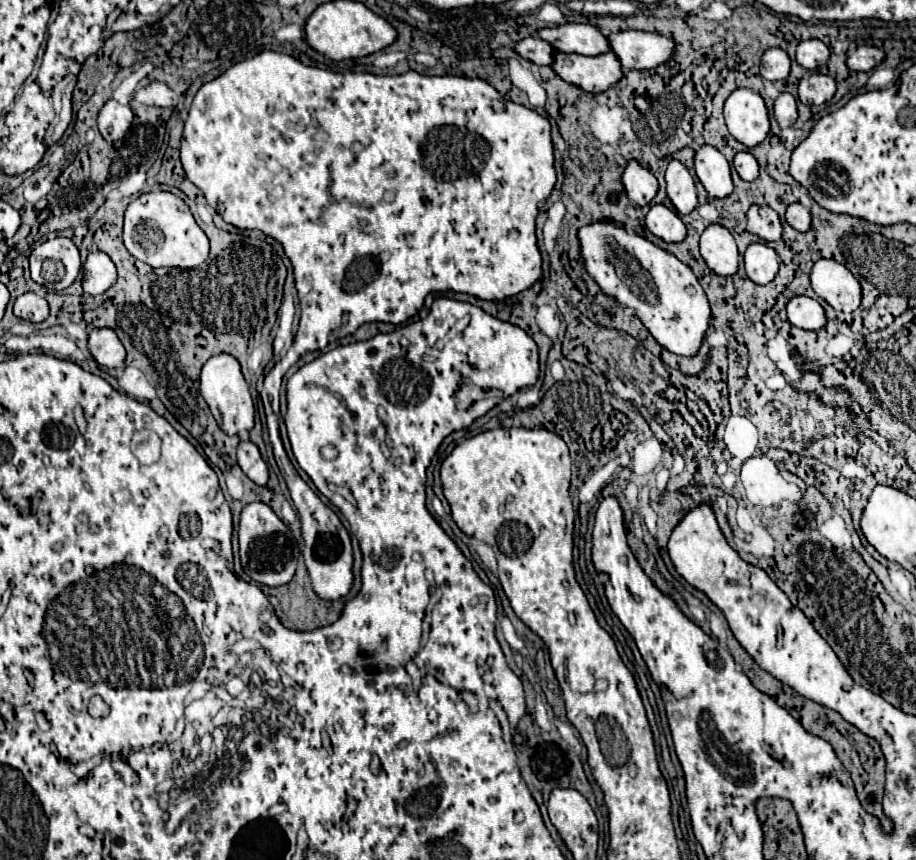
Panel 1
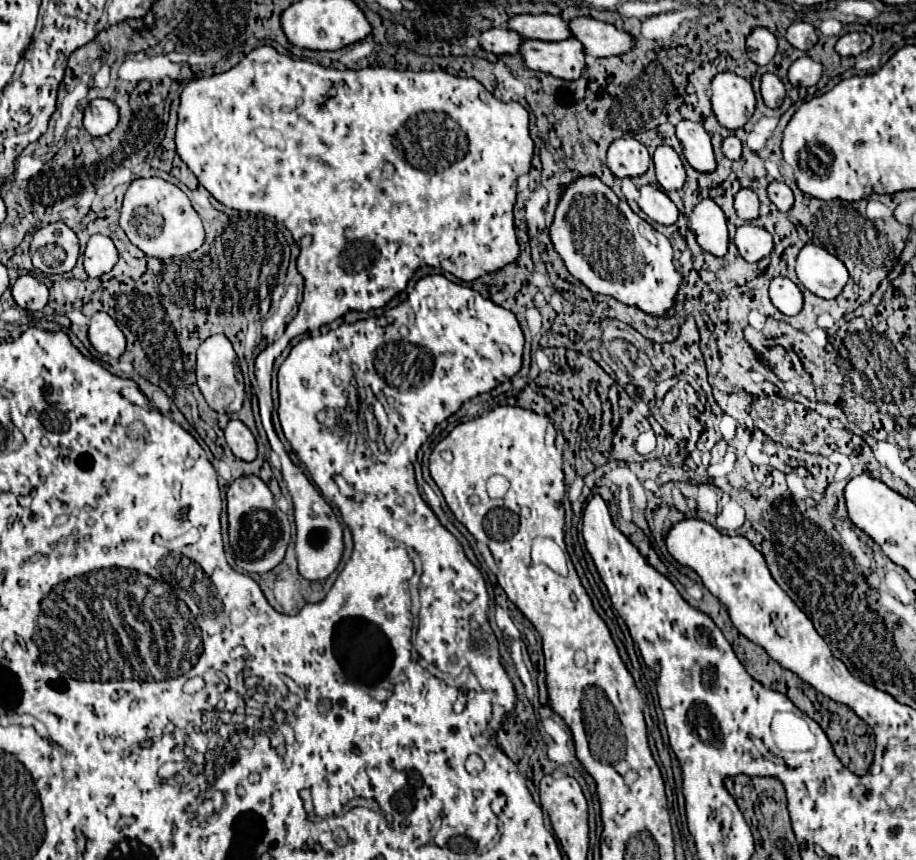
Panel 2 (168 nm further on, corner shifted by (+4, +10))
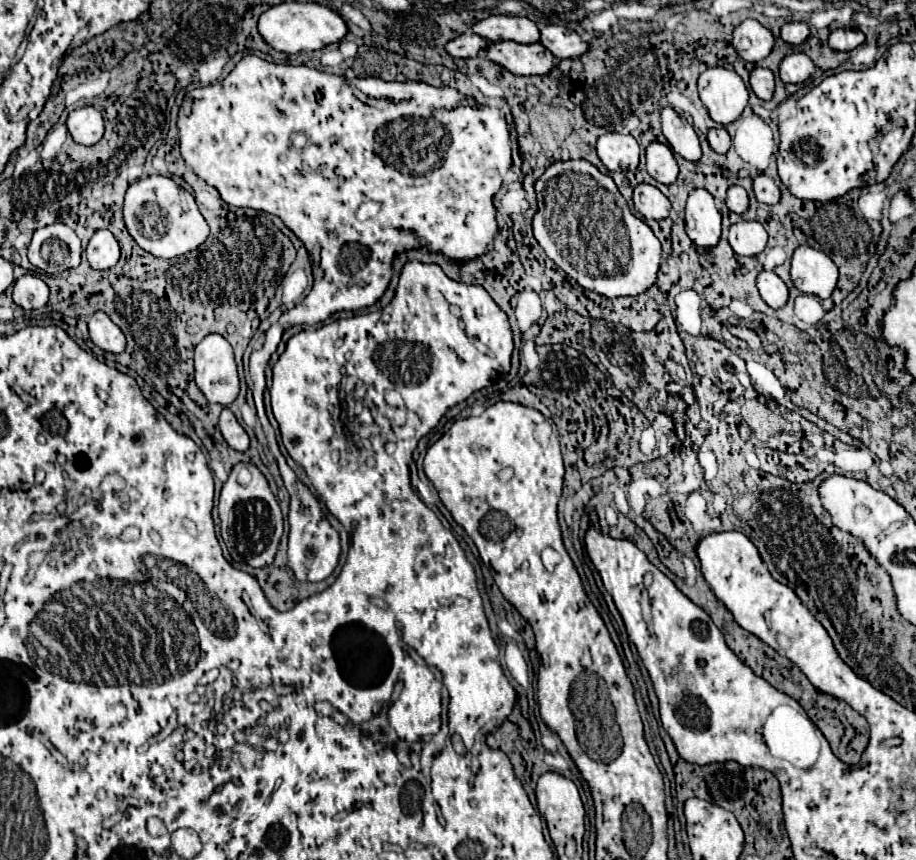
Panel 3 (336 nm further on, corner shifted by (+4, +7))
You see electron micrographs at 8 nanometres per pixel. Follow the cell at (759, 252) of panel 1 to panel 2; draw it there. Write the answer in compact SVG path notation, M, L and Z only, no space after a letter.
M745 224L739 226L733 238L739 254L747 260L747 262L759 262L761 258L769 256L773 250L773 238L765 228L753 226L753 224Z

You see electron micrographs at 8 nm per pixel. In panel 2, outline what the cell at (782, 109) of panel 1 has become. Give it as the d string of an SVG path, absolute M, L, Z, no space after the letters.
M767 72L767 74L761 76L761 98L763 98L763 102L769 108L781 106L783 98L785 98L785 86L783 86L783 82L775 74L771 74L771 72Z

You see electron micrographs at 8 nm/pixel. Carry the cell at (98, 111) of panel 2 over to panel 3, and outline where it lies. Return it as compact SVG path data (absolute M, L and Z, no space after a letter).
M83 107L69 113L67 129L77 143L95 145L105 133L105 121L95 107Z

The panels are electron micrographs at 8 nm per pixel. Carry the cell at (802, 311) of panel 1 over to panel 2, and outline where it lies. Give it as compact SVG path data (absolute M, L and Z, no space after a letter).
M777 276L769 282L769 298L771 298L773 306L787 316L797 314L803 306L801 290L797 288L795 282L791 282L789 278L783 278L783 276Z

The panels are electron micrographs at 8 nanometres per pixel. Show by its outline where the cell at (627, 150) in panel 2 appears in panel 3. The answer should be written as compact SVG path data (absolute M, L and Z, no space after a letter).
M605 133L597 141L597 153L609 171L635 171L639 167L639 143L629 133Z

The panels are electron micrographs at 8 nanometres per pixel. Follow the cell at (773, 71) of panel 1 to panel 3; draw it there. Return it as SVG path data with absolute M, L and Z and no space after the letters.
M745 19L735 31L733 31L733 47L745 61L759 63L763 61L771 49L773 49L773 33L765 29L755 19Z

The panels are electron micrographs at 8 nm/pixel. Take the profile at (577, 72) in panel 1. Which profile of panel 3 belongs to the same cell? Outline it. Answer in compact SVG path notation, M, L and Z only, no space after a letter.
M499 41L489 45L485 55L515 75L549 75L557 67L553 53L541 43L521 45L515 41Z

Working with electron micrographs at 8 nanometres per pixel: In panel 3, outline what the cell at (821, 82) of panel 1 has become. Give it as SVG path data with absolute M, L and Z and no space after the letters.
M791 53L781 61L779 77L783 83L805 83L813 71L815 65L805 53Z

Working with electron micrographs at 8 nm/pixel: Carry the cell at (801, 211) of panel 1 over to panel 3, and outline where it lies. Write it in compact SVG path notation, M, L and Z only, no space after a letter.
M759 175L755 177L753 181L753 191L755 191L755 197L757 201L761 203L767 203L767 205L775 205L781 201L781 191L779 187L775 185L775 181L767 175Z

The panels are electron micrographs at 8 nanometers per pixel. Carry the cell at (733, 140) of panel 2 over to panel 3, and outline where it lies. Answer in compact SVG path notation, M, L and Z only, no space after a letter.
M723 127L709 129L707 141L709 141L711 149L713 149L715 153L719 153L719 155L725 155L725 153L731 149L731 137L729 137L729 133L727 133Z

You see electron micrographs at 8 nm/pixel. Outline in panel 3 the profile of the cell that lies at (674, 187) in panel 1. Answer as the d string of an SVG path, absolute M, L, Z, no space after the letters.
M651 143L647 147L647 171L655 181L663 185L675 183L679 175L679 165L673 157L673 151L663 143Z

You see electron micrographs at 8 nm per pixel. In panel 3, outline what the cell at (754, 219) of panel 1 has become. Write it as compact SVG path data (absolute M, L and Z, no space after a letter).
M729 187L727 191L727 199L725 199L727 207L737 213L737 215L743 215L747 209L749 209L749 197L747 197L747 191L743 187Z

